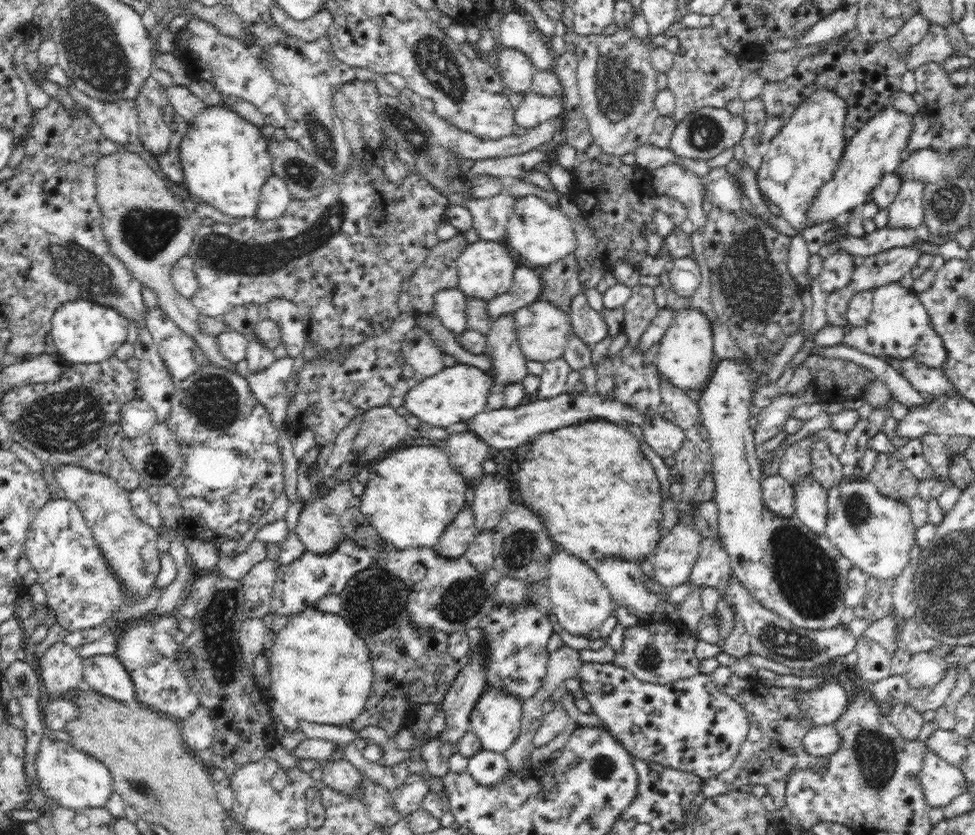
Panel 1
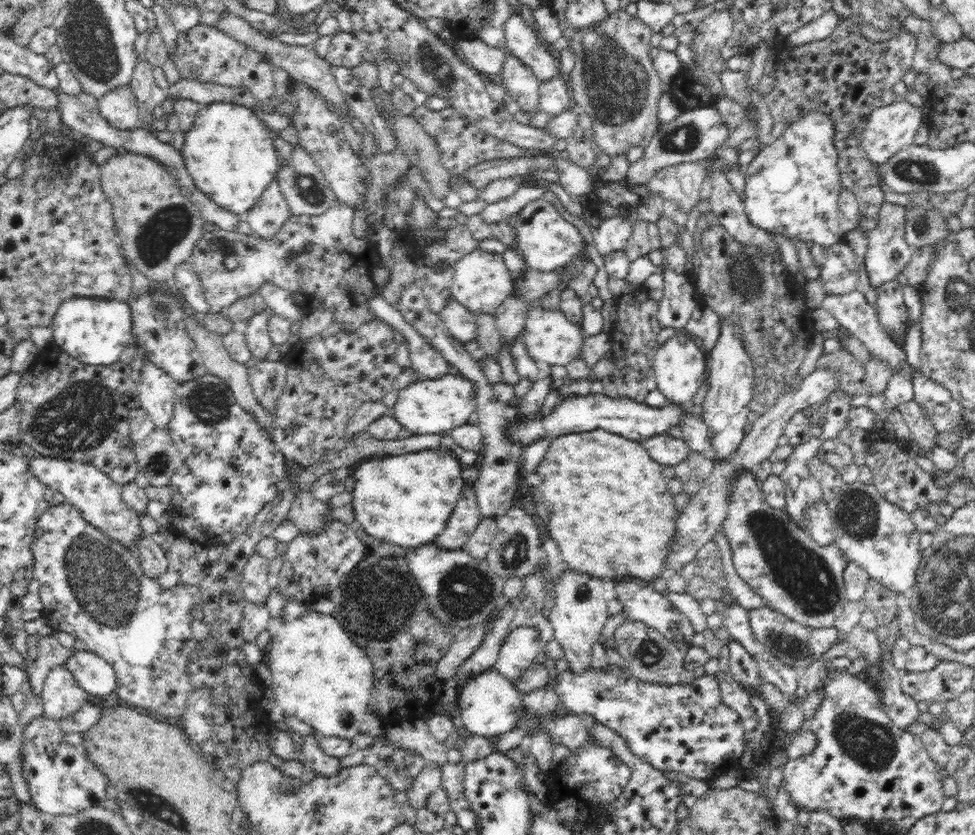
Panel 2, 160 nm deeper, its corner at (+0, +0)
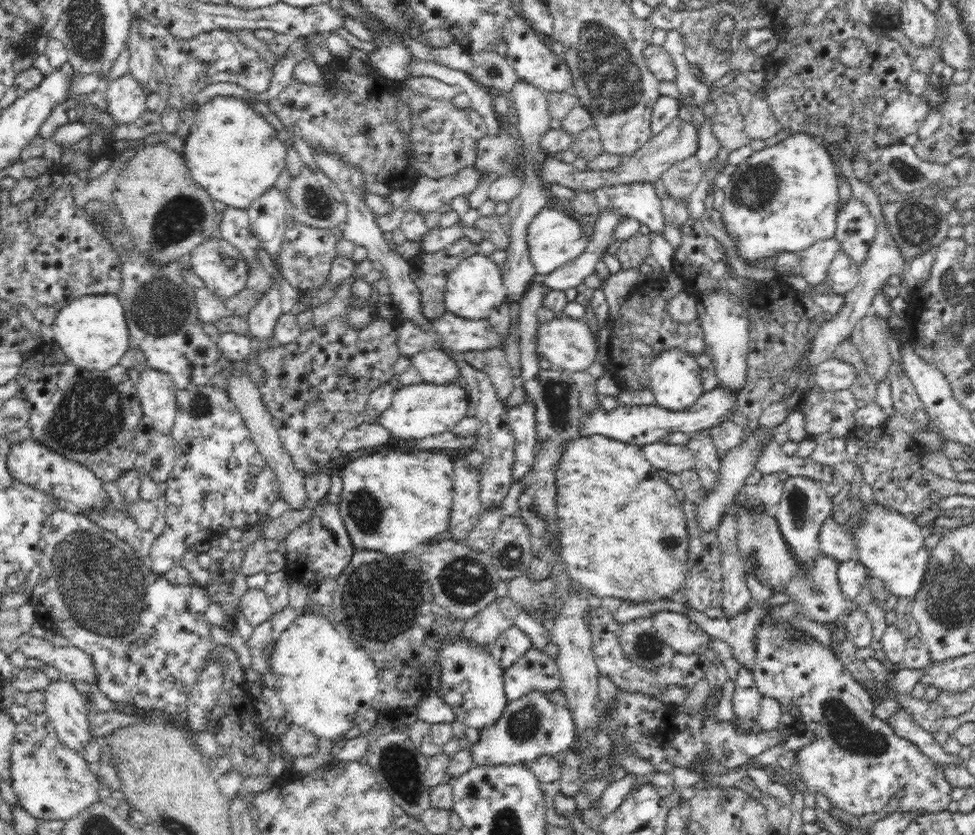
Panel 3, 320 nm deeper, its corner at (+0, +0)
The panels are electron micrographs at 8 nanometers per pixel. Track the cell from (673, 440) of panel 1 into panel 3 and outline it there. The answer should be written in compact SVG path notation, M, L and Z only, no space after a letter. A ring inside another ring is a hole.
M658 441L642 447L648 462L659 469L672 474L680 474L695 468L695 454L687 446Z

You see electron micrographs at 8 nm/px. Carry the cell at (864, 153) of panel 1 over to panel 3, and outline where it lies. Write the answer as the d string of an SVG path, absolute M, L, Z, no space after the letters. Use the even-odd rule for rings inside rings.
M908 90L888 103L880 118L880 126L886 128L896 140L902 142L906 136L916 133L933 108L928 99Z

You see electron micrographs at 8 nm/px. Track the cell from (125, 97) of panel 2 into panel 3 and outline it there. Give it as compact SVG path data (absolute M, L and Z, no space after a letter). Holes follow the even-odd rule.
M127 72L103 87L108 101L107 112L117 123L131 123L146 111L148 92Z

